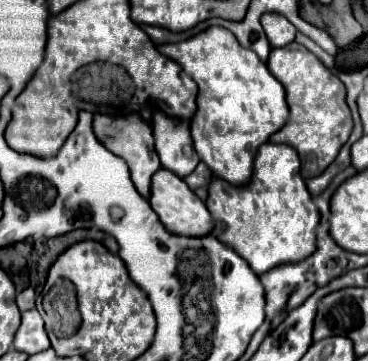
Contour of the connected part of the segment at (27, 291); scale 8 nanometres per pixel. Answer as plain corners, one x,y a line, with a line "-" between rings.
24,288
18,296
16,296
16,306
24,312
24,310
30,310
34,308
34,288

